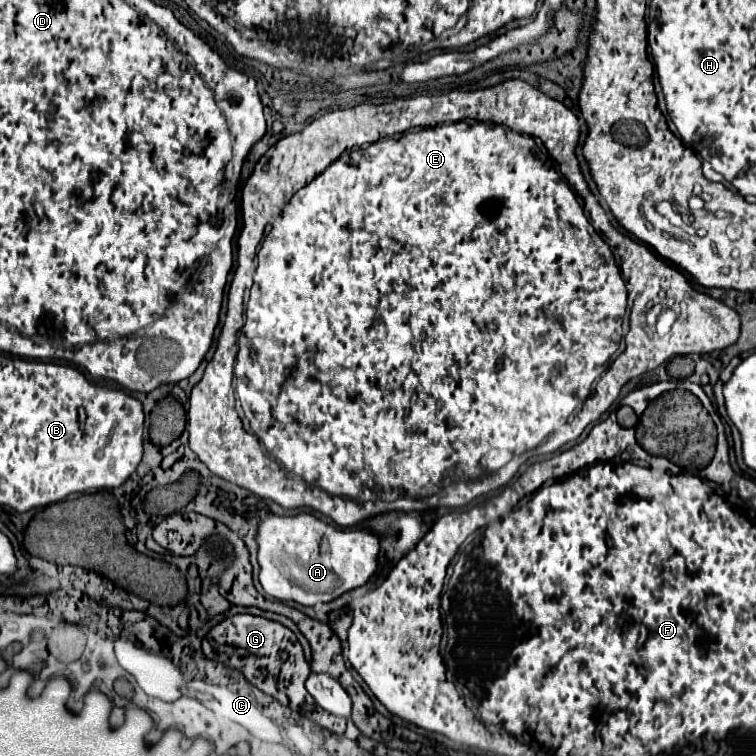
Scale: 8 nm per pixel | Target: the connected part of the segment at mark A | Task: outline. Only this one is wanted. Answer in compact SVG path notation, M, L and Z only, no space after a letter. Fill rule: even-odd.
M311 512L293 517L267 515L257 531L259 581L263 591L279 601L295 601L299 605L329 603L339 595L363 587L377 571L381 537L371 529L341 531Z

